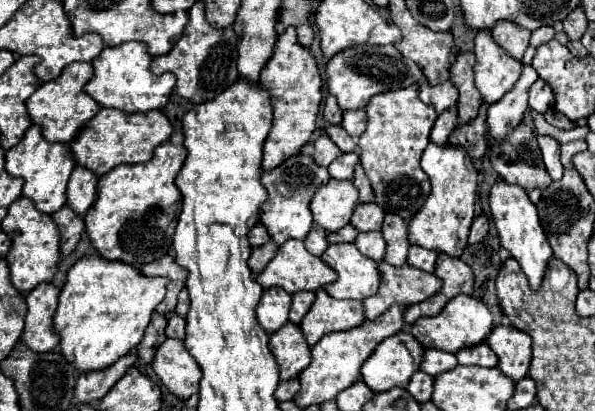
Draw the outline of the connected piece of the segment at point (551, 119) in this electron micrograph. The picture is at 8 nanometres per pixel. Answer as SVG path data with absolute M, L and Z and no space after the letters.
M549 109L544 114L544 118L549 124L562 130L571 130L575 128L575 123L573 121L554 109Z

